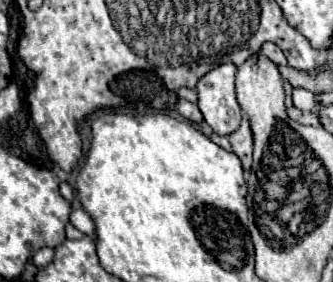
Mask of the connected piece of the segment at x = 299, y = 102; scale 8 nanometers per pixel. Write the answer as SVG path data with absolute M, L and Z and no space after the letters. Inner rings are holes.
M294 89L292 99L294 99L294 107L300 109L300 111L314 111L316 109L314 93L308 93L304 89Z

